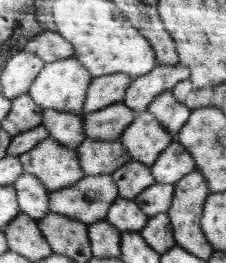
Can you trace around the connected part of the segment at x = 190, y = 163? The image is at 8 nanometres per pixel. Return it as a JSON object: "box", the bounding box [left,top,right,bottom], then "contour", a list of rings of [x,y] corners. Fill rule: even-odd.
{"box":[150,140,197,184],"contour":[[[174,140],[150,168],[159,184],[175,184],[190,172],[197,170],[197,164],[190,151],[183,144]]]}

